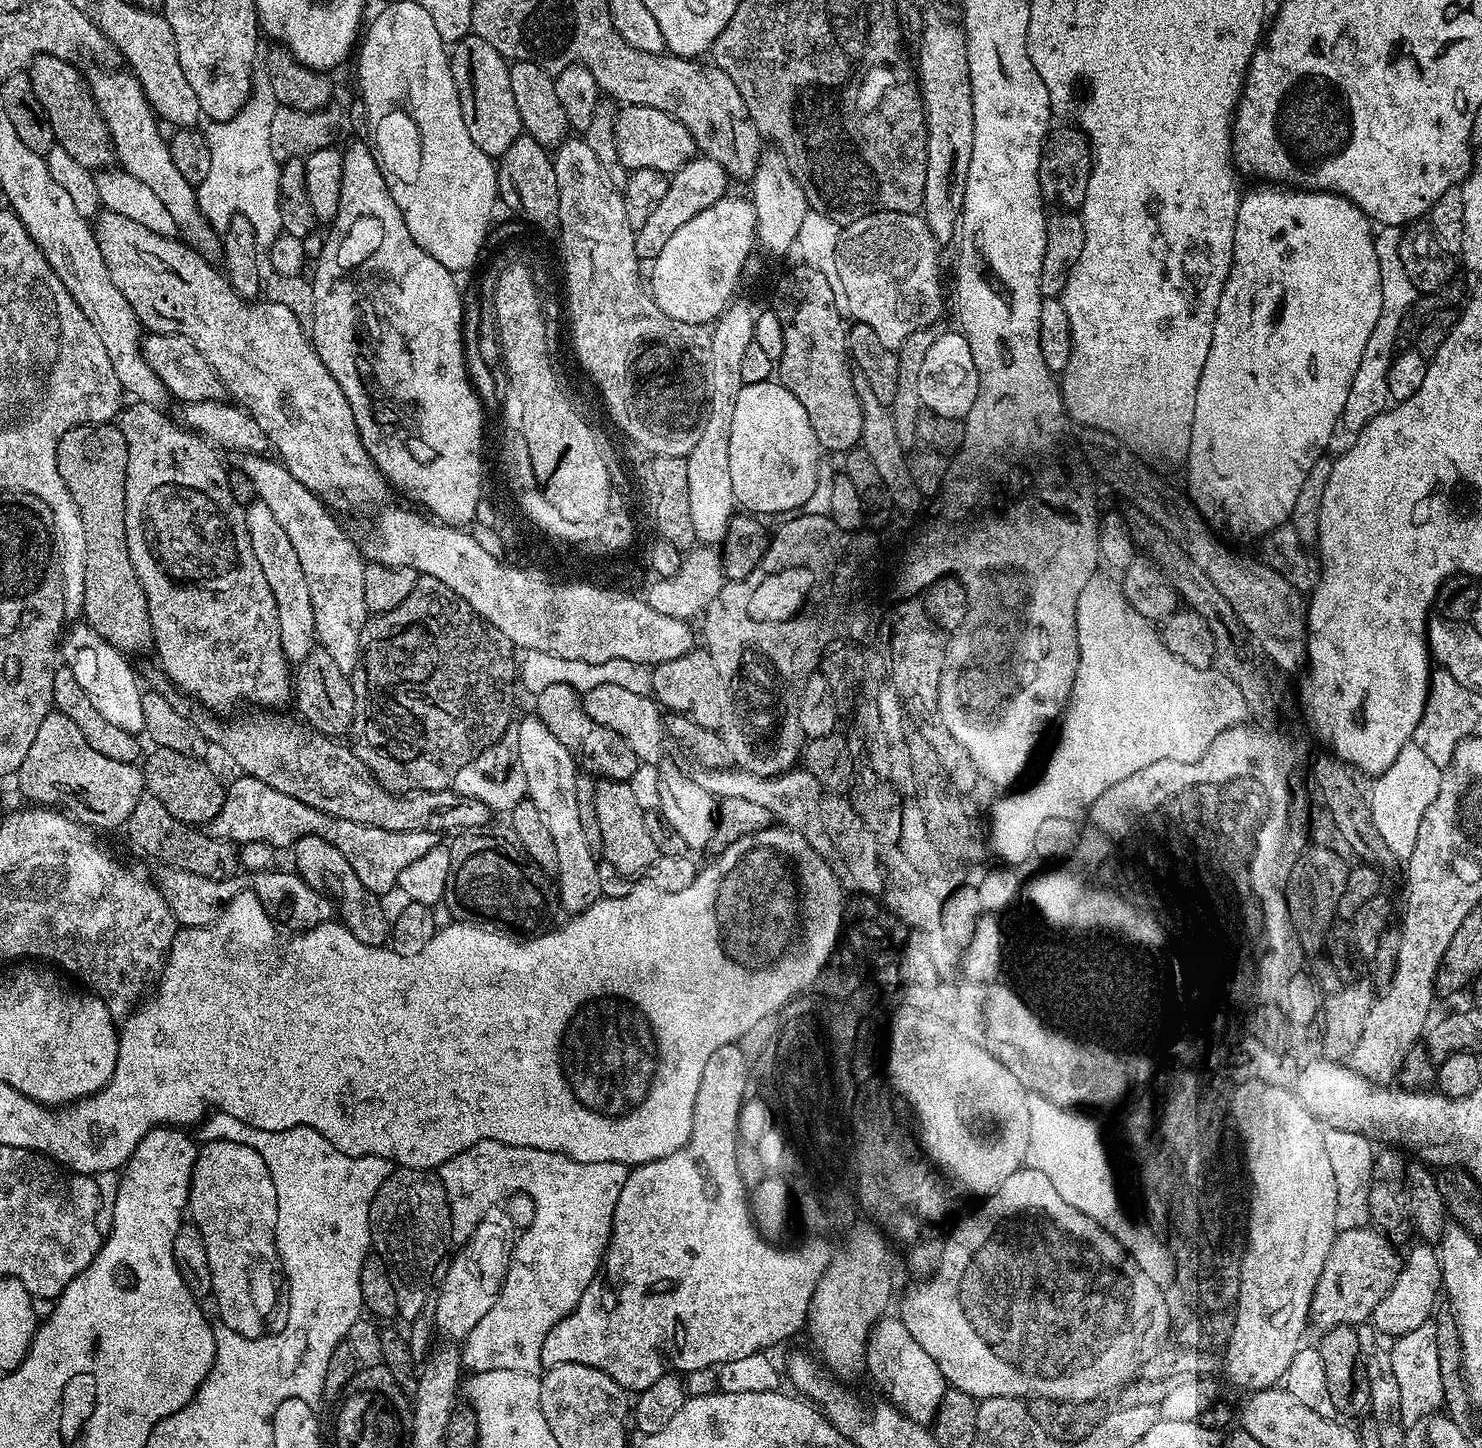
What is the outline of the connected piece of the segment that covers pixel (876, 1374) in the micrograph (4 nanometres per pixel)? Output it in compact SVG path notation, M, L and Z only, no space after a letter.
M881 1315L868 1329L864 1350L863 1367L872 1375L872 1380L884 1391L883 1399L901 1412L905 1421L931 1425L936 1410L944 1397L946 1381L938 1362L914 1342L910 1330L895 1315Z

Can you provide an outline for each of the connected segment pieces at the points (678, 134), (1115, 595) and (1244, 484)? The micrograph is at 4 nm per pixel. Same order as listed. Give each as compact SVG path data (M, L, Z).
M626 104L619 110L621 112L614 116L612 129L618 146L618 158L625 169L627 167L628 170L649 168L658 173L670 174L675 168L682 167L681 169L683 169L697 155L698 149L690 130L686 130L686 126L682 126L670 114L666 114L662 110L654 110L645 104Z
M1108 576L1090 577L1082 594L1078 594L1076 645L1078 666L1072 698L1062 713L1068 724L1072 752L1076 752L1076 768L1084 768L1084 780L1076 776L1076 804L1091 806L1110 786L1130 778L1130 774L1138 774L1138 770L1146 770L1146 766L1154 766L1154 762L1189 764L1202 758L1220 732L1249 715L1246 698L1231 675L1195 668L1170 654L1157 625L1139 616L1126 602L1119 583Z
M1264 186L1268 188L1252 188L1240 197L1238 206L1238 218L1234 226L1234 250L1232 251L1232 265L1230 274L1224 283L1224 289L1218 302L1218 310L1214 318L1214 338L1210 338L1210 354L1206 354L1206 366L1202 366L1202 378L1198 378L1198 394L1194 398L1194 426L1190 430L1190 446L1188 447L1188 458L1186 469L1188 468L1188 492L1187 499L1193 508L1204 517L1205 521L1213 529L1221 530L1225 528L1228 532L1233 532L1236 536L1257 536L1263 538L1269 535L1276 528L1281 527L1291 517L1294 506L1298 502L1298 494L1302 491L1302 482L1306 482L1308 471L1325 455L1324 447L1332 440L1332 435L1336 432L1336 424L1341 423L1344 407L1346 406L1346 394L1350 394L1350 382L1354 382L1354 374L1358 374L1358 362L1362 362L1362 353L1366 350L1366 341L1370 338L1370 333L1374 331L1374 322L1378 322L1378 314L1382 314L1382 282L1380 281L1380 271L1378 270L1378 254L1376 253L1376 241L1374 239L1374 224L1368 219L1366 213L1354 202L1350 202L1345 196L1340 196L1337 192L1327 190L1297 190L1292 186Z

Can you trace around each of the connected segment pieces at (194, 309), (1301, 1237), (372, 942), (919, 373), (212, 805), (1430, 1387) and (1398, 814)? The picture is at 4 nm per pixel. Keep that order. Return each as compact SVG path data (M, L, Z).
M101 211L95 217L94 231L106 270L110 270L114 286L122 290L141 325L153 333L176 333L192 342L216 371L227 395L234 396L239 407L258 422L277 452L279 463L302 486L342 508L352 508L367 500L380 500L390 492L388 481L380 475L360 445L352 411L340 387L318 358L311 339L306 335L305 325L294 318L286 306L245 302L232 289L227 275L219 267L211 268L195 247L172 236L154 234L146 230L146 226L138 226L138 222L122 214Z
M1247 1078L1232 1092L1232 1108L1230 1104L1230 1120L1236 1123L1240 1131L1240 1140L1244 1143L1244 1160L1248 1163L1248 1180L1252 1183L1252 1201L1246 1204L1246 1247L1240 1258L1240 1289L1234 1301L1234 1319L1232 1321L1232 1333L1228 1335L1227 1344L1222 1348L1222 1376L1225 1376L1236 1388L1241 1388L1241 1393L1251 1394L1262 1392L1267 1388L1275 1388L1287 1377L1290 1364L1294 1362L1294 1354L1298 1354L1305 1343L1304 1331L1310 1328L1312 1315L1312 1299L1316 1296L1316 1287L1322 1278L1322 1272L1326 1266L1332 1247L1338 1235L1336 1219L1342 1216L1340 1202L1340 1177L1336 1170L1336 1162L1328 1149L1328 1137L1325 1125L1320 1123L1310 1110L1300 1101L1292 1088L1283 1088L1267 1084L1255 1078Z
M303 836L292 845L290 855L304 867L303 875L332 900L339 923L345 924L350 934L358 938L358 942L375 948L389 943L390 920L389 917L384 917L384 908L380 905L381 897L366 890L366 886L358 882L358 874L354 874L346 858L342 858L342 854L338 854L338 850L330 846L330 842L325 842L317 836Z
M944 332L925 350L920 365L914 368L914 392L920 395L927 411L953 418L967 413L976 393L976 367L963 332Z
M153 747L151 751L152 753L149 756L147 753L142 760L147 795L158 798L158 802L162 802L162 806L166 806L166 810L170 810L170 814L184 824L204 826L208 819L215 819L223 805L225 791L222 784L220 788L215 774L204 765L205 761L178 754L178 750Z
M1429 1322L1410 1330L1410 1334L1395 1337L1396 1344L1390 1348L1393 1377L1397 1379L1401 1392L1401 1414L1403 1423L1410 1426L1419 1416L1428 1418L1445 1403L1444 1368L1440 1365L1440 1332Z
M1418 742L1404 746L1398 758L1377 777L1374 794L1370 796L1372 821L1389 851L1402 855L1402 858L1411 856L1417 844L1423 815L1440 793L1443 777L1443 769L1433 762Z

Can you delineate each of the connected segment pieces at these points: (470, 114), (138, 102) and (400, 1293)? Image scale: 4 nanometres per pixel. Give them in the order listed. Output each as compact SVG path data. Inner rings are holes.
M469 34L451 45L450 63L454 82L458 86L462 118L466 122L466 130L470 130L470 138L474 138L474 146L478 146L478 150L482 150L487 156L500 157L522 134L518 106L514 106L514 90L510 90L509 61L498 50L494 50L490 42Z
M123 71L100 72L90 80L92 97L100 111L100 117L104 119L104 125L108 128L115 159L118 164L120 160L119 167L123 171L138 178L138 182L146 182L146 186L150 186L150 190L158 194L162 206L166 206L166 210L170 210L170 218L174 218L176 232L189 245L204 250L212 240L213 229L200 213L200 204L196 201L197 189L190 182L186 182L186 178L182 178L182 173L175 168L174 162L170 159L168 141L163 135L160 137L161 125L152 107L148 105L148 99L144 97L140 81L131 71Z
M397 1167L385 1176L372 1199L369 1222L370 1230L379 1237L381 1234L384 1240L384 1247L380 1246L377 1250L375 1247L374 1252L377 1257L384 1257L384 1262L392 1268L399 1319L411 1322L429 1303L428 1279L445 1259L444 1243L447 1245L450 1240L446 1190L431 1171Z

